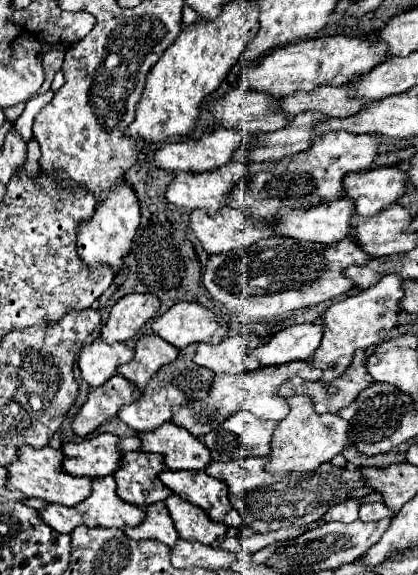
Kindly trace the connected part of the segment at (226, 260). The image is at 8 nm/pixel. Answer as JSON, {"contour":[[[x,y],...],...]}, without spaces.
{"contour":[[[267,237],[265,241],[253,243],[247,251],[209,255],[203,285],[211,299],[223,303],[233,317],[265,319],[293,309],[311,307],[347,293],[353,289],[353,283],[343,275],[343,269],[351,263],[367,263],[369,259],[371,257],[357,249],[349,237],[329,247],[283,237]]]}

